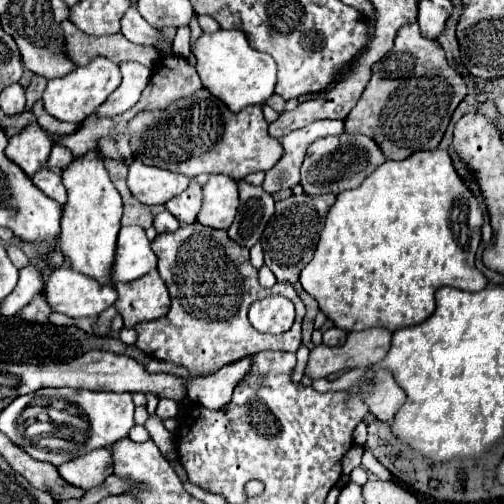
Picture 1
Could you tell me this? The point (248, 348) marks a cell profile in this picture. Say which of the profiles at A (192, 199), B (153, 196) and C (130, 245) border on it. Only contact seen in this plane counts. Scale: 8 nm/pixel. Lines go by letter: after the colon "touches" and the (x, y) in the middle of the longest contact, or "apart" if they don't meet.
A: touches (188, 224)
B: apart
C: touches (155, 255)

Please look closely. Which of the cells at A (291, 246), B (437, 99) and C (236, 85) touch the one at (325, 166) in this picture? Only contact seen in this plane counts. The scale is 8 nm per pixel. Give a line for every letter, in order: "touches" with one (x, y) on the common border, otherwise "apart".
A: touches (319, 194)
B: touches (371, 139)
C: apart

